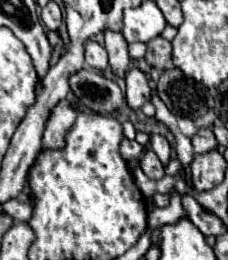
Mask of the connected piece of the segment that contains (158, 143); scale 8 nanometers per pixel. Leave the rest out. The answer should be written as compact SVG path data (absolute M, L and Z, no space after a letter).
M151 136L151 148L155 150L155 154L159 156L159 160L163 162L163 166L169 162L169 154L171 154L171 146L163 136Z

